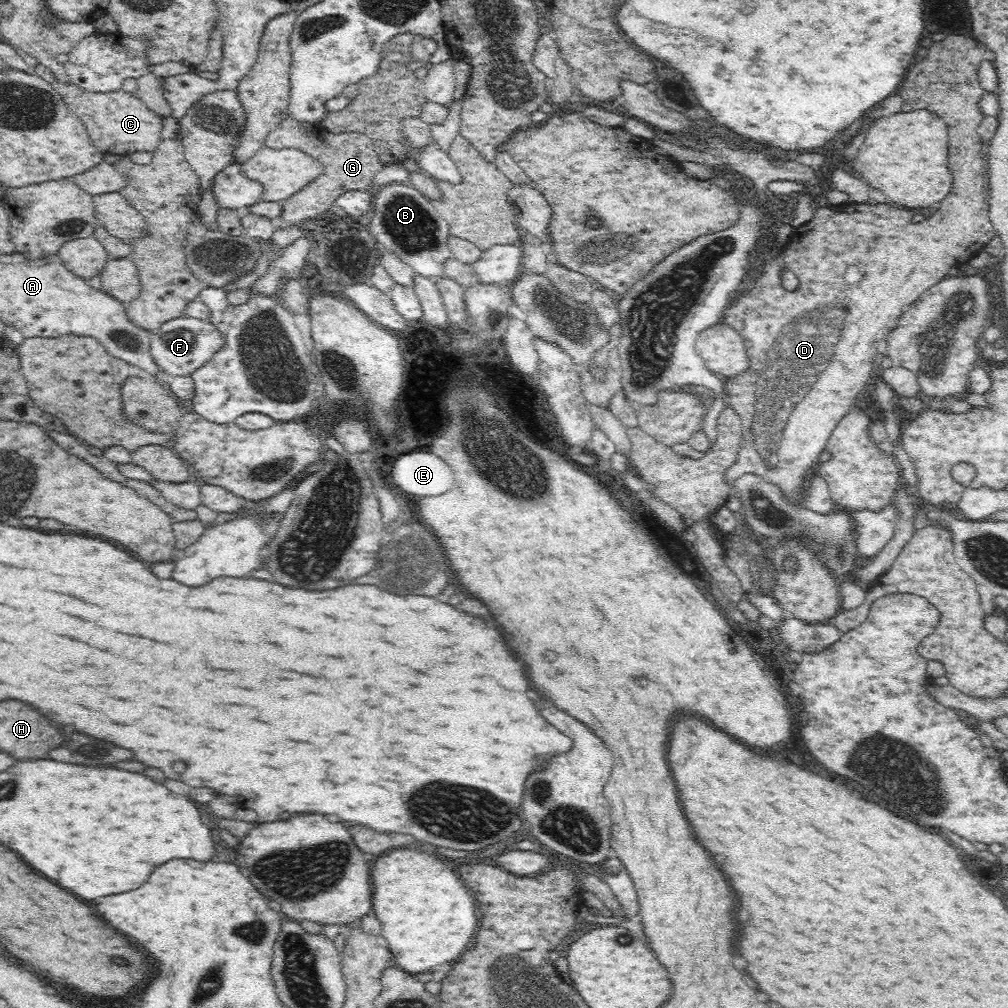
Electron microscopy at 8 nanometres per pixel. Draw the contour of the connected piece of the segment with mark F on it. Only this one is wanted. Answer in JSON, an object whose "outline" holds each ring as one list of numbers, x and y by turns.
{"outline":[[182,313,178,318,168,319,163,325,152,330,150,354,163,371,163,377,192,375,204,366,216,352,226,346,224,331,218,329,209,319,193,317]]}

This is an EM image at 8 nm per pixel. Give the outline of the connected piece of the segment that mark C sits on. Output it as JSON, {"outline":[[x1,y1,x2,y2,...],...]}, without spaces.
{"outline":[[68,83,62,89,64,104,87,128,96,149,103,153,126,155,133,152,153,152,161,142,162,117,156,115,134,93,122,90,90,92]]}

